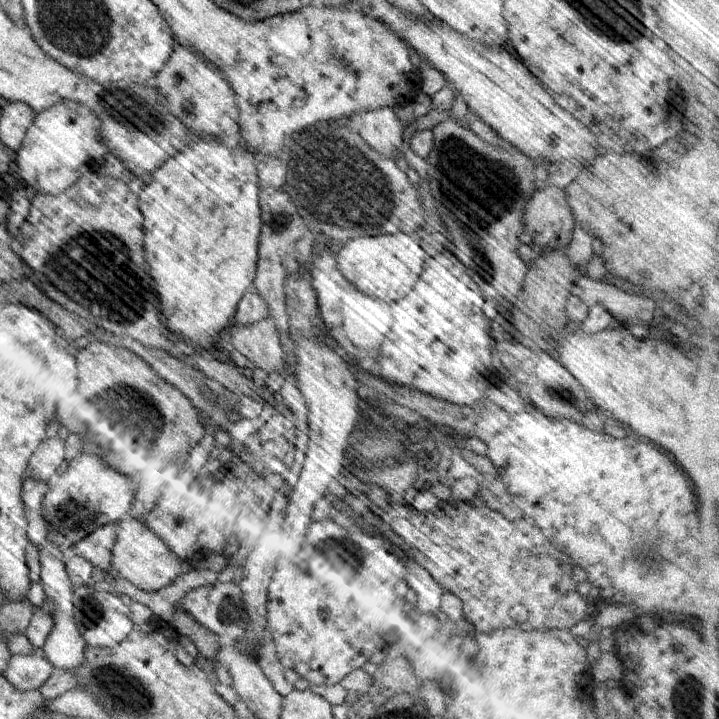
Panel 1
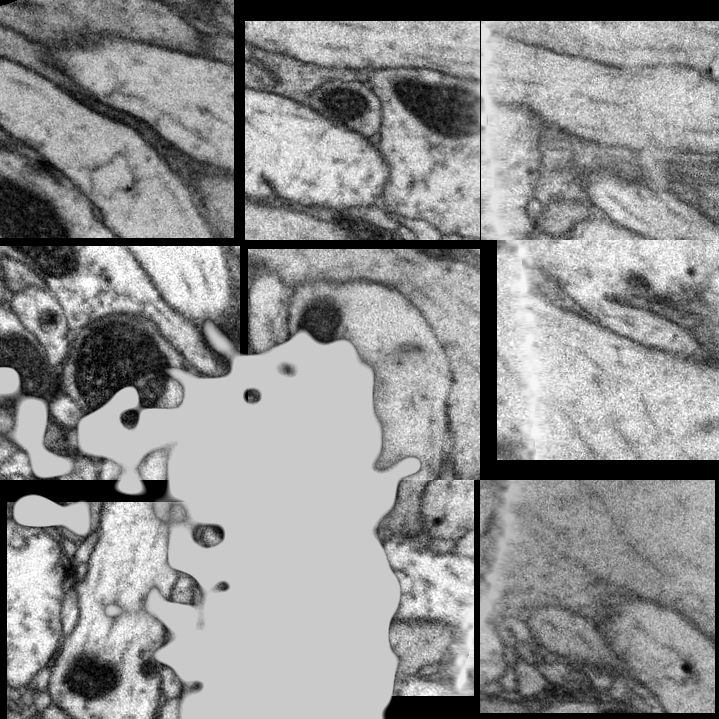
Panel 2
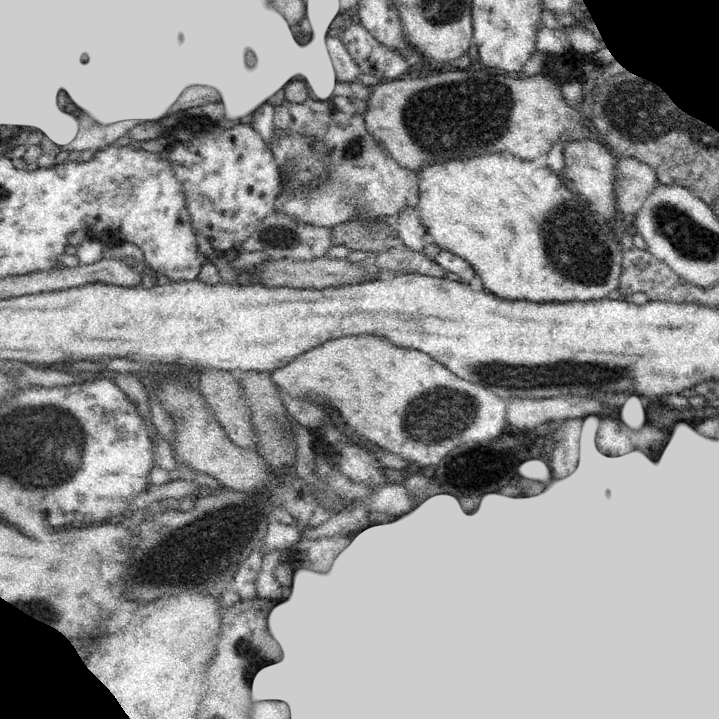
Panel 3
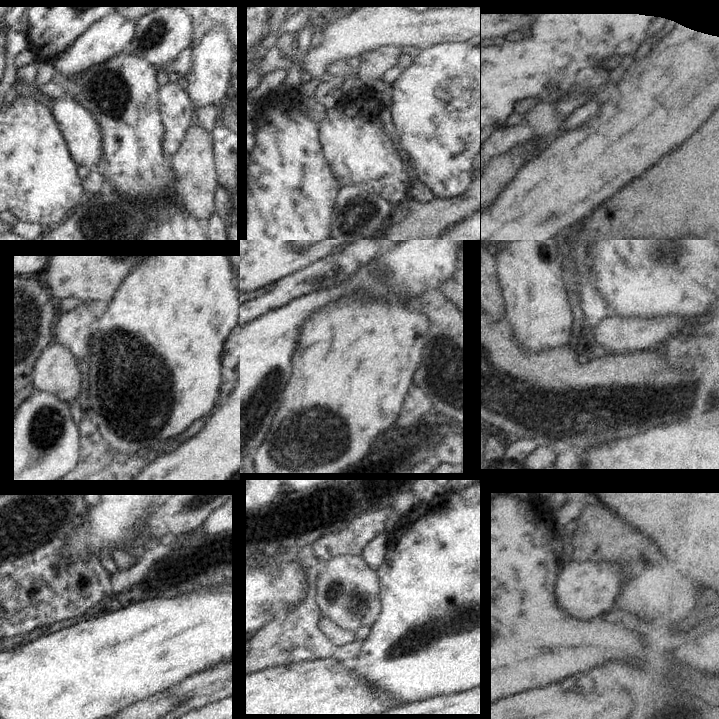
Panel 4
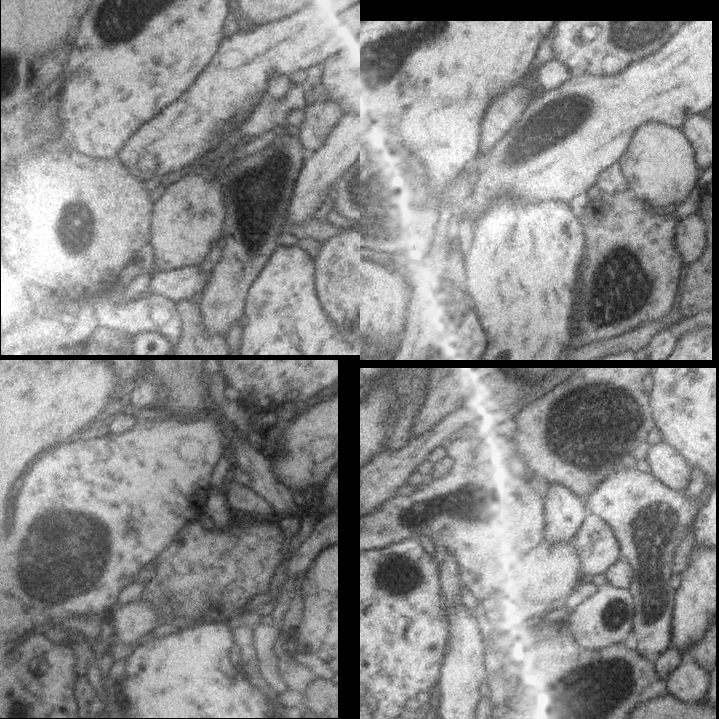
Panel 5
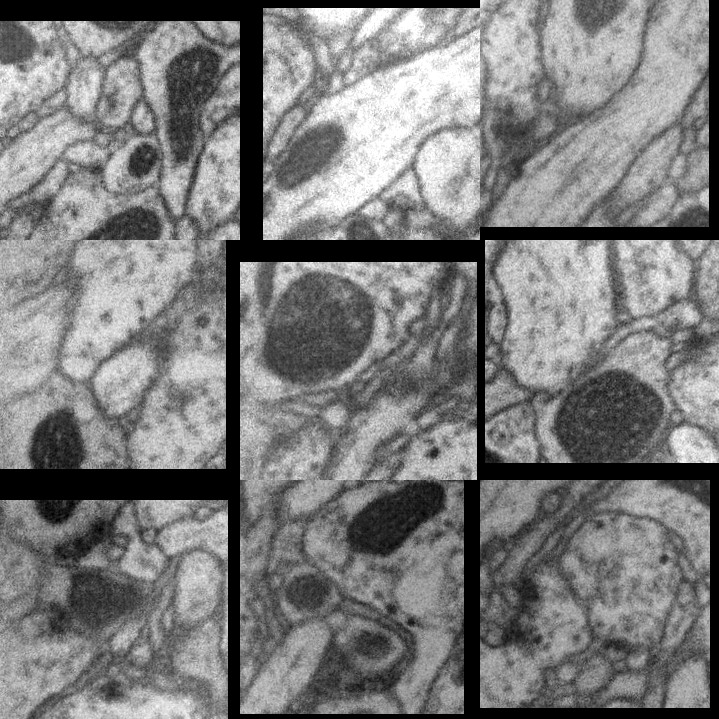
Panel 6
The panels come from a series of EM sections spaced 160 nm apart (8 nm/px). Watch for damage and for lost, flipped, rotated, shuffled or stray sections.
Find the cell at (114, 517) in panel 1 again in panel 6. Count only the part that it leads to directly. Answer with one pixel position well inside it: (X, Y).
(181, 69)

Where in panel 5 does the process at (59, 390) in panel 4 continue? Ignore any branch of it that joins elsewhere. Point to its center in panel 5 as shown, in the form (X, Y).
(691, 238)

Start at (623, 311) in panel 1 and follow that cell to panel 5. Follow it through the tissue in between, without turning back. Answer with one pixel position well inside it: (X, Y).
(179, 286)

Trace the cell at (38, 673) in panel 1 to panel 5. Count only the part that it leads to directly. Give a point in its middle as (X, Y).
(690, 683)

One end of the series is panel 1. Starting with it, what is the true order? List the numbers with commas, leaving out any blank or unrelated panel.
1, 5, 6, 3, 4, 2

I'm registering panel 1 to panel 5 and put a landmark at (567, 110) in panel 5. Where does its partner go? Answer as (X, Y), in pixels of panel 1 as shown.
(147, 106)

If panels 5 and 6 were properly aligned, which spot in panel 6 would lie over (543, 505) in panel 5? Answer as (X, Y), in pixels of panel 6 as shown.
(71, 49)

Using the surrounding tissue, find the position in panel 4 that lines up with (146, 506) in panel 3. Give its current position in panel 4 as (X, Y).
(619, 348)

